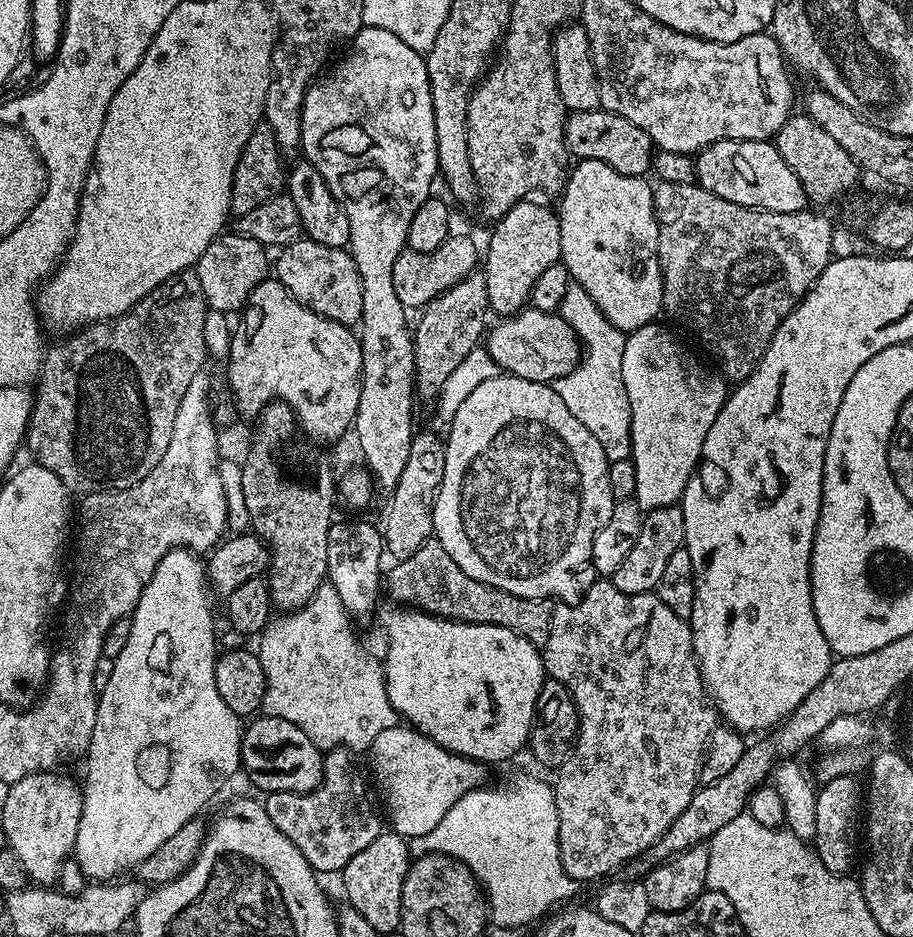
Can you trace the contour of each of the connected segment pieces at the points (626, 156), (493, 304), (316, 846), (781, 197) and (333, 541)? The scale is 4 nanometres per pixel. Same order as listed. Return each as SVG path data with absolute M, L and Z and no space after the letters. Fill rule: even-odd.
M572 112L564 124L564 137L569 153L577 161L606 162L606 166L618 170L618 174L627 176L647 177L652 172L654 145L650 134L613 112Z
M535 199L520 200L514 207L495 221L492 237L488 240L488 253L482 256L482 271L486 278L486 294L488 295L488 307L496 314L511 314L520 311L529 303L528 295L538 282L542 270L549 266L561 263L562 254L562 230L560 229L560 217L552 212L544 204L535 204Z
M325 771L322 782L314 790L270 792L263 797L262 803L266 814L270 814L270 822L274 822L274 826L278 826L278 830L282 830L282 834L286 834L286 838L290 838L290 842L294 842L294 846L298 846L298 850L302 850L302 858L306 858L306 862L310 862L312 871L317 874L343 873L346 862L350 862L350 858L354 858L354 854L366 850L366 846L370 846L370 842L374 842L374 838L378 838L378 834L382 831L381 813L380 816L376 813L376 808L372 805L367 790L364 789L363 778L351 776L348 772Z
M766 140L714 142L695 153L694 163L696 183L710 190L710 194L726 198L726 202L778 214L794 214L809 207L808 195L806 190L802 190L802 182L798 182L794 170L782 162L782 154L778 154L775 143Z
M337 519L330 526L330 542L326 546L326 562L328 563L327 583L338 590L338 598L342 598L342 606L349 617L368 616L376 608L382 596L382 568L380 563L386 560L384 534L379 527L367 524L364 520Z

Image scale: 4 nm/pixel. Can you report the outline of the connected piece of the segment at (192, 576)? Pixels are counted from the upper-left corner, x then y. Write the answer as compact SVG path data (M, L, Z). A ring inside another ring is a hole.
M175 548L170 550L158 562L150 582L142 590L142 594L136 603L136 609L132 611L130 617L130 639L126 642L126 647L122 649L122 654L114 660L114 670L110 673L110 682L106 685L106 690L102 690L96 702L96 721L94 722L94 738L90 738L90 746L86 763L88 769L84 772L82 779L82 791L84 801L82 802L82 818L78 822L78 838L74 849L74 861L81 867L85 876L92 882L108 882L119 872L135 869L166 838L171 838L186 822L197 819L201 815L200 811L215 798L220 792L220 787L231 778L235 772L241 771L240 763L240 737L242 735L242 720L222 702L222 694L218 694L218 686L214 682L214 666L218 655L218 631L216 632L216 616L212 613L212 604L208 601L210 597L210 585L206 564L197 553L188 551L187 548Z

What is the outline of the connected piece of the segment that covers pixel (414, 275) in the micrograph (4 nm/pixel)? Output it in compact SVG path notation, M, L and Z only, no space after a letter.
M449 235L448 240L433 252L405 250L398 254L398 262L394 262L394 294L398 294L398 302L402 302L406 310L423 309L435 296L450 290L450 286L462 282L462 278L477 271L478 252L476 256L475 242L468 236L456 235Z

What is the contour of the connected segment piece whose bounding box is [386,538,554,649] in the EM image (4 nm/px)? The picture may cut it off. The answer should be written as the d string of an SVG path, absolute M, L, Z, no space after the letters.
M438 539L427 540L418 546L415 554L410 554L410 558L395 561L391 566L393 568L386 572L386 592L396 599L397 605L428 612L442 620L502 626L506 630L514 630L514 634L526 638L539 649L543 649L546 638L550 638L554 607L551 599L522 598L518 594L510 594L510 590L498 590L470 578L470 574L466 574L466 570L462 570L450 554L446 554L446 546L442 546Z

